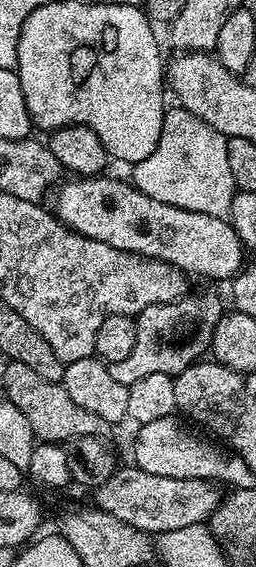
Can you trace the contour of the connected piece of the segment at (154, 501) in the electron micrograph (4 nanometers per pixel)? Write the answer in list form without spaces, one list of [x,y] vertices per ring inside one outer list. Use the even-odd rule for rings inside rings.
[[[138,467],[131,469],[118,468],[110,479],[94,490],[94,504],[104,509],[113,519],[121,519],[121,523],[129,523],[129,527],[137,527],[142,533],[158,535],[165,531],[181,531],[181,527],[193,527],[210,522],[217,511],[225,493],[216,482],[205,479],[169,479],[169,475],[149,475]]]

